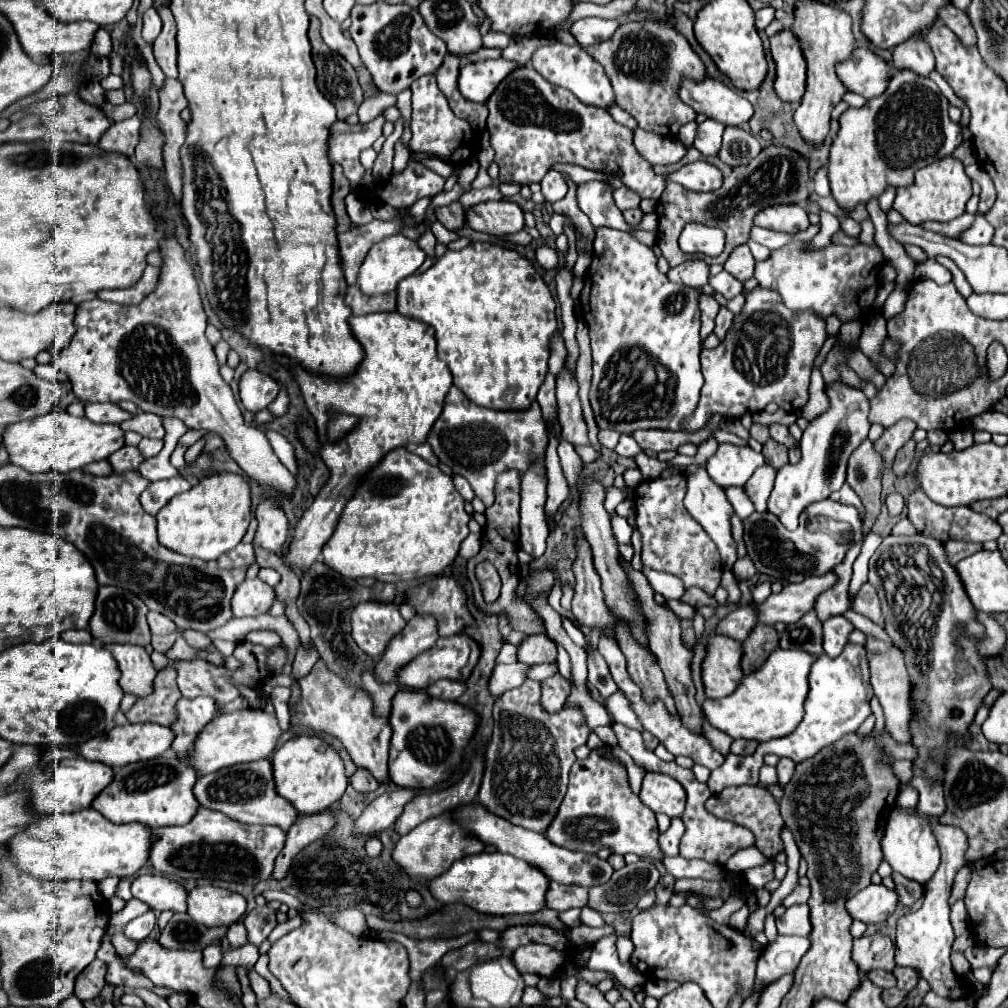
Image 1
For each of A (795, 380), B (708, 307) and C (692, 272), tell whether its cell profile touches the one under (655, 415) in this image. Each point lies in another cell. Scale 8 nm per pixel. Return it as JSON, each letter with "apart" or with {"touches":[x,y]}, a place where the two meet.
{"A":{"touches":[699,391]},"B":{"touches":[699,317]},"C":{"touches":[681,283]}}

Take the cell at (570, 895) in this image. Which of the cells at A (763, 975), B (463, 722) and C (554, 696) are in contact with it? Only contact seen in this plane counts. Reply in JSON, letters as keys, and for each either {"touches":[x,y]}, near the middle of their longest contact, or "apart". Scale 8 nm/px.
{"A":"apart","B":"apart","C":"apart"}

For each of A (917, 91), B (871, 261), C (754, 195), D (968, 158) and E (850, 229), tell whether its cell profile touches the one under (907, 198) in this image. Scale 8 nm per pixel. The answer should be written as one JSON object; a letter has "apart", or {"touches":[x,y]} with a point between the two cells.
{"A":{"touches":[920,168]},"B":"apart","C":"apart","D":{"touches":[959,159]},"E":"apart"}

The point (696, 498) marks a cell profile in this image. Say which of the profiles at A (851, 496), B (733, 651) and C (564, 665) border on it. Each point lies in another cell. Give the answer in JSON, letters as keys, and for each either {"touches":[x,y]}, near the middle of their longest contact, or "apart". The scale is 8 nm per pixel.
{"A":"apart","B":"apart","C":"apart"}

